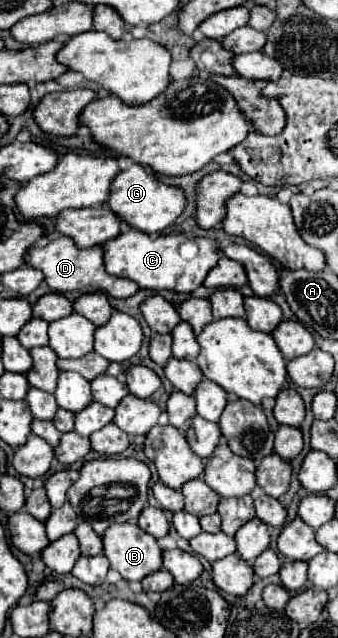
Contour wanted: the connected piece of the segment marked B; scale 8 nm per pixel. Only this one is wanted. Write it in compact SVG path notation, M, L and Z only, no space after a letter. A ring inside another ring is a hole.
M112 523L102 535L102 541L110 567L126 581L140 581L162 567L162 551L156 539L138 525Z

